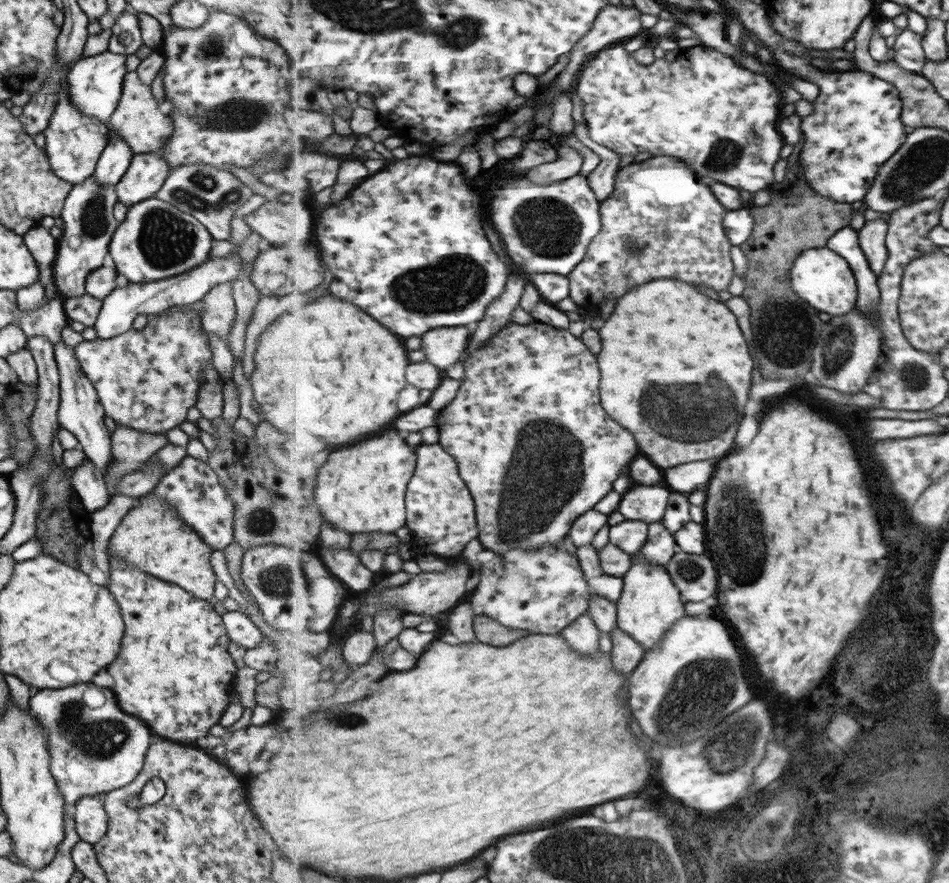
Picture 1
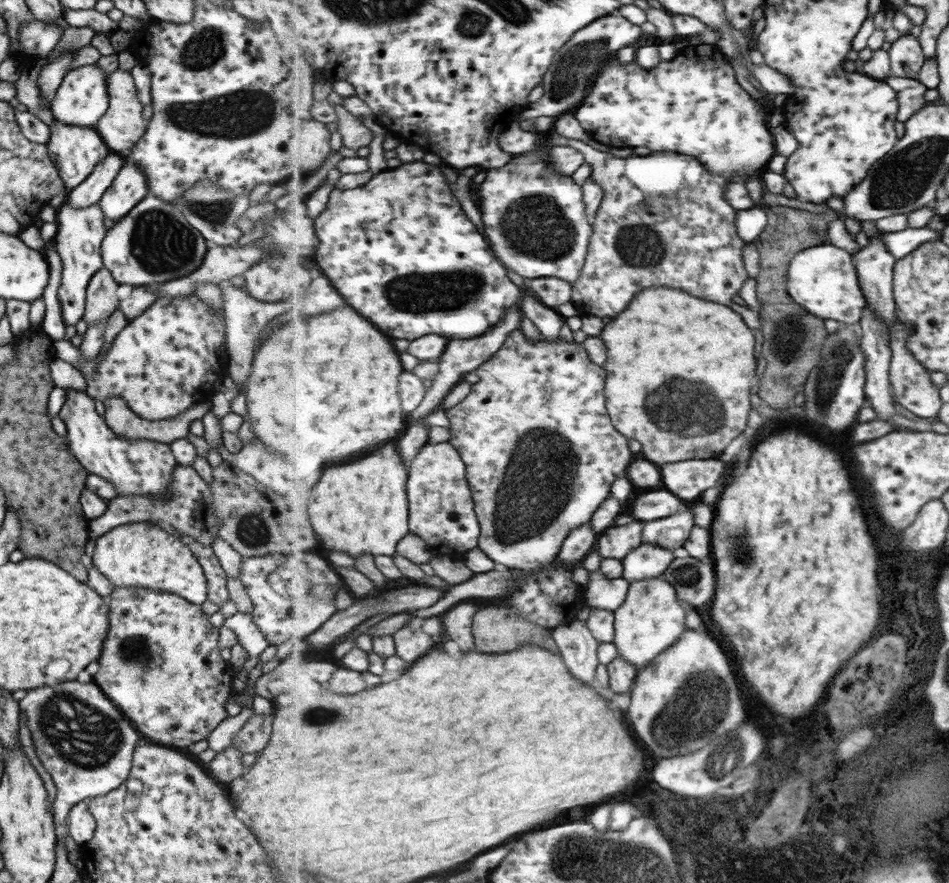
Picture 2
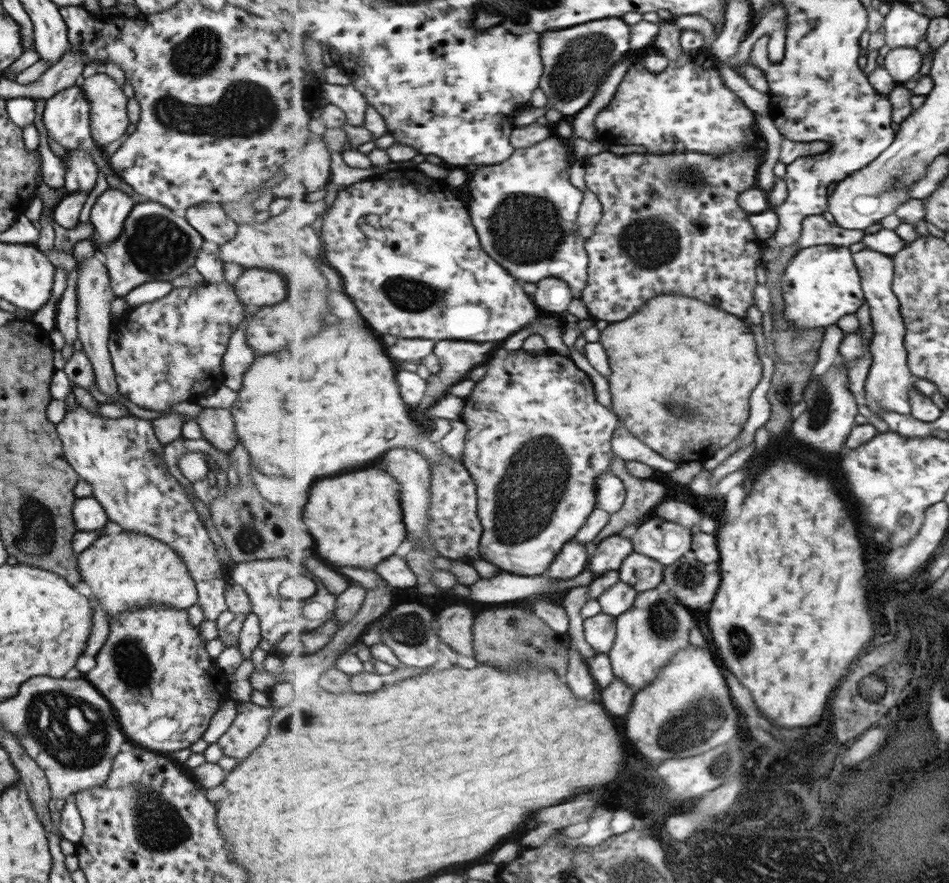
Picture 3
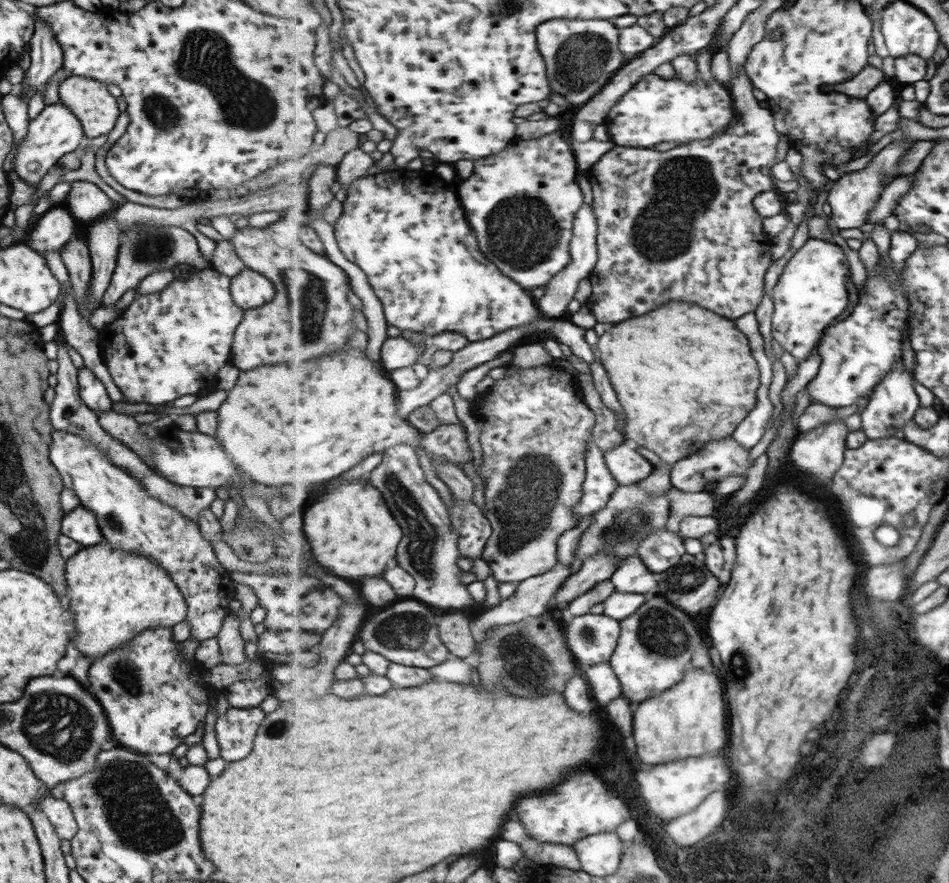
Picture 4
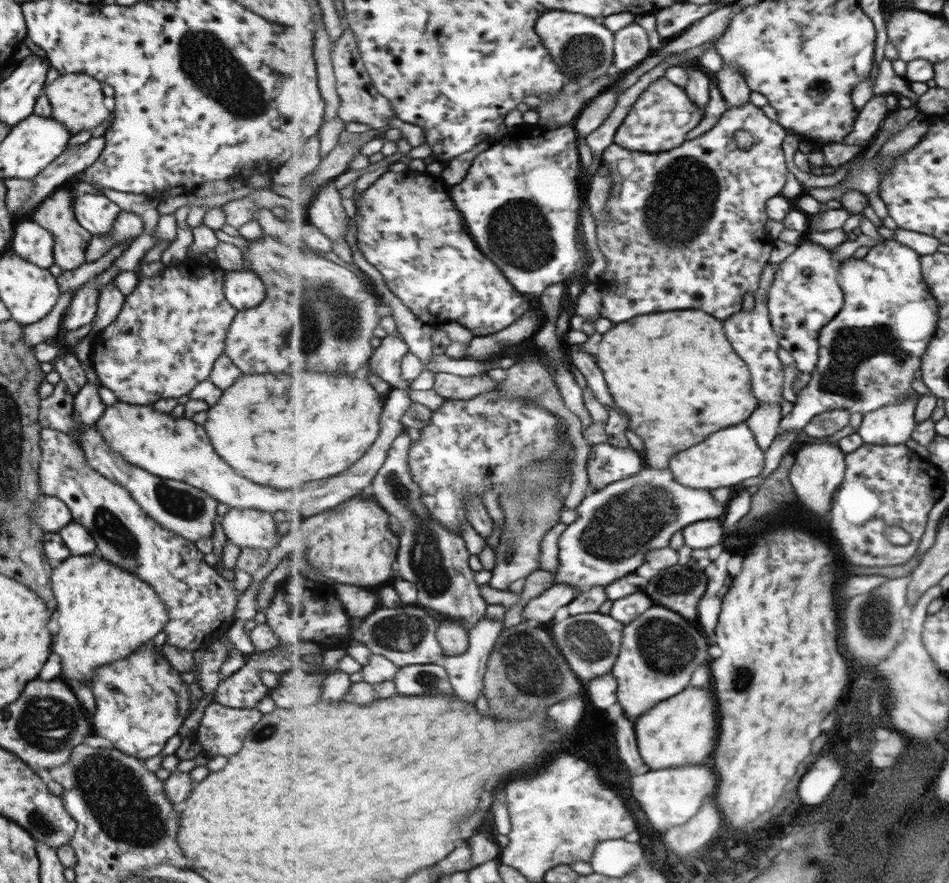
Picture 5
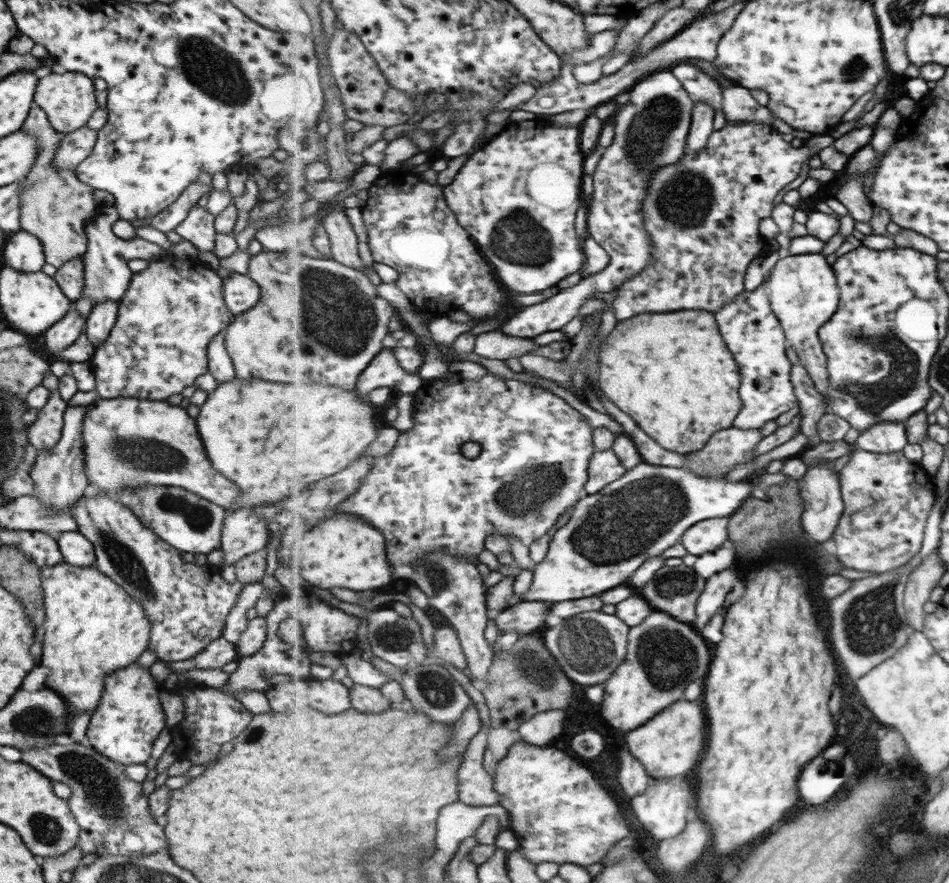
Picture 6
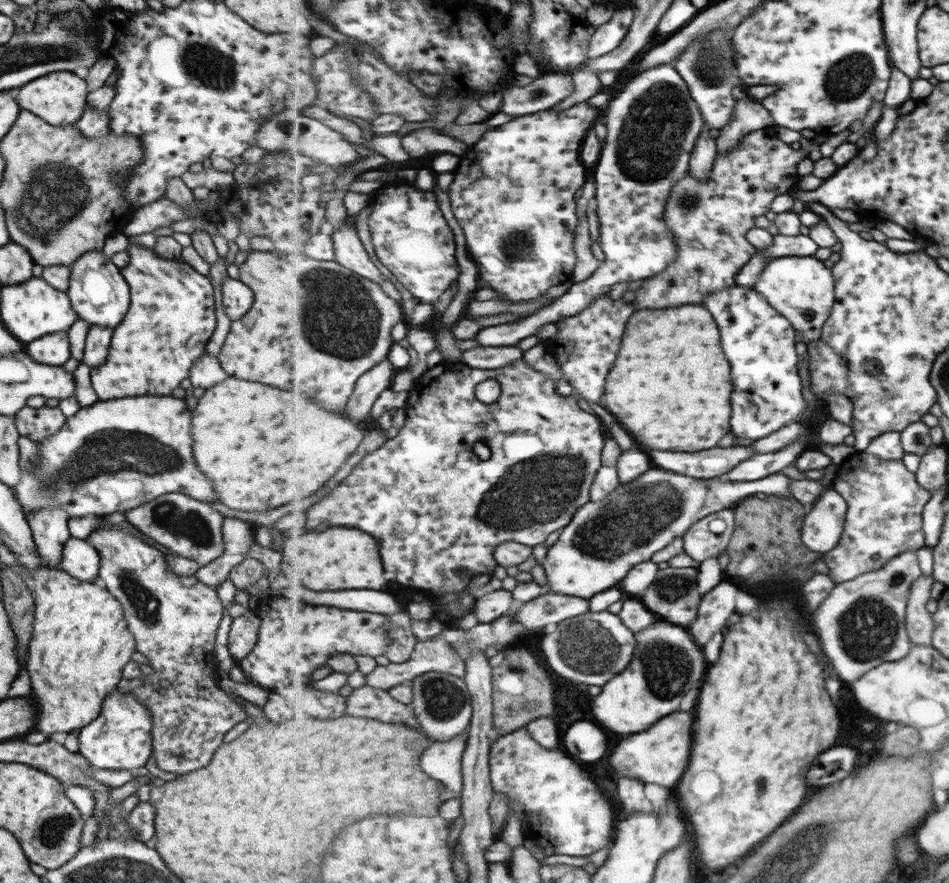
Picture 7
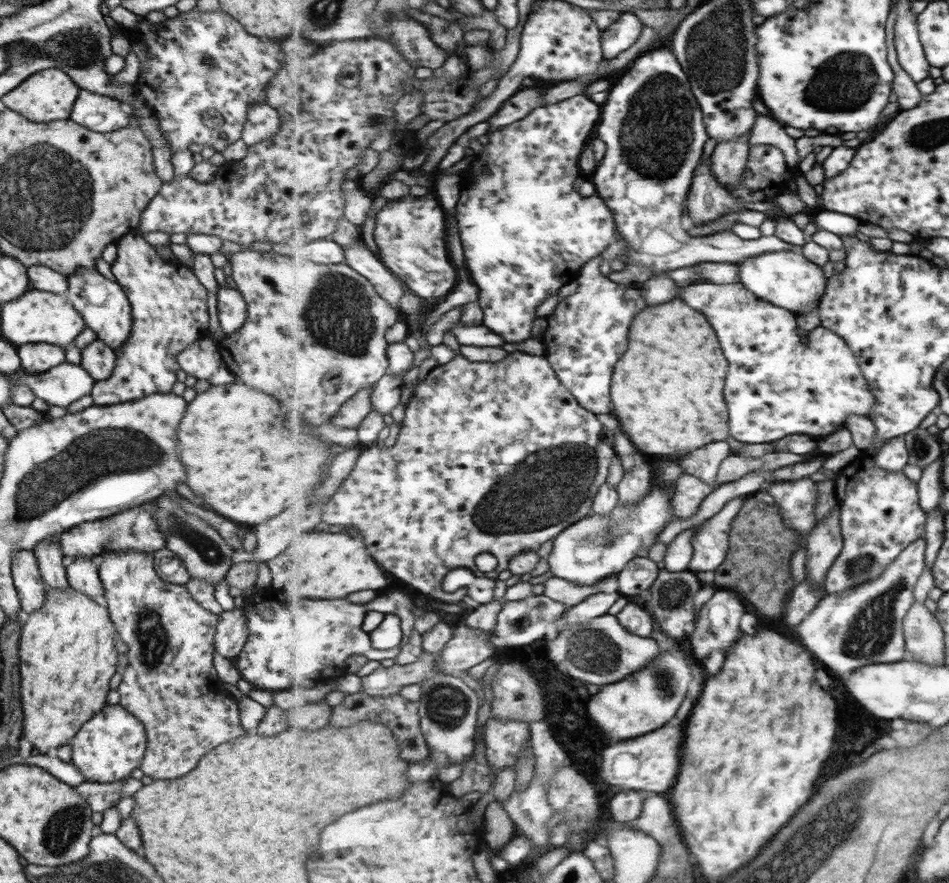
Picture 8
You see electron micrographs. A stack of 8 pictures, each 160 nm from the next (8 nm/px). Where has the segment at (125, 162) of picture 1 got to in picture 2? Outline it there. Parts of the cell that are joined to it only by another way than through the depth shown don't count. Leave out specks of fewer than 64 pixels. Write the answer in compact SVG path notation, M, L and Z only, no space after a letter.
M109 151L97 162L83 182L67 190L64 202L69 203L71 208L85 208L97 203L123 163L121 154Z

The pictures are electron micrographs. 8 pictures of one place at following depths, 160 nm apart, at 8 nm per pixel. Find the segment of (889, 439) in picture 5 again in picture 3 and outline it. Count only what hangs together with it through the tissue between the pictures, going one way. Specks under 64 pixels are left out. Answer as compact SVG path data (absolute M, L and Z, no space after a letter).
M865 248L854 254L854 262L858 266L859 273L862 274L862 287L866 294L874 329L874 337L870 344L873 361L865 381L867 406L879 418L882 418L883 411L911 415L909 387L915 384L916 379L908 365L908 350L904 343L906 324L900 311L900 301L893 290L894 257Z

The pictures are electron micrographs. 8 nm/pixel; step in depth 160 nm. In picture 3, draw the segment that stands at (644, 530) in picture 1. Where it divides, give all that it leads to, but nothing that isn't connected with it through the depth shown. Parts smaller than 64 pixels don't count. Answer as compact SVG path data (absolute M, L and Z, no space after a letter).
M613 535L602 540L590 558L589 569L593 569L596 578L610 570L619 570L623 561L635 552L632 537Z

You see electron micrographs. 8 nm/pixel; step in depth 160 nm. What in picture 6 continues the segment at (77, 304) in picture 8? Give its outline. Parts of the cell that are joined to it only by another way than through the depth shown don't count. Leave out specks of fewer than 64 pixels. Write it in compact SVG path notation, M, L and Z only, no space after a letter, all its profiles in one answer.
M103 204L96 212L98 213L84 226L87 244L86 252L81 258L81 262L83 262L83 286L81 294L79 294L79 298L87 298L91 302L91 306L97 306L103 302L118 303L123 298L131 279L132 273L126 264L131 258L139 258L149 262L151 258L168 255L168 252L147 242L147 240L116 238L113 235L112 226L120 218L113 205Z

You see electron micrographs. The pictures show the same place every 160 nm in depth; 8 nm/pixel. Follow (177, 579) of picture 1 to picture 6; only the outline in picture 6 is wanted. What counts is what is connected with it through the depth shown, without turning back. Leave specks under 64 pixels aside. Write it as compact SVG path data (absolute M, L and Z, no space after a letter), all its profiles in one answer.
M61 562L41 567L40 581L43 589L44 622L47 625L45 636L41 640L39 662L51 670L49 678L45 678L45 686L55 690L67 702L69 719L79 716L79 712L83 710L93 710L97 706L104 678L110 672L136 661L141 652L147 649L150 622L139 602L94 566L78 567Z

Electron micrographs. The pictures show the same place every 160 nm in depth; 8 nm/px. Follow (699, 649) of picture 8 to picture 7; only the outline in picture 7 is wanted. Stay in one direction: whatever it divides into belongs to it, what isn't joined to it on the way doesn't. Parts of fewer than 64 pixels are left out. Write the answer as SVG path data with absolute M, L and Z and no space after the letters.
M725 579L702 598L697 620L691 627L691 634L702 648L727 626L731 614L735 614L737 592L739 588Z

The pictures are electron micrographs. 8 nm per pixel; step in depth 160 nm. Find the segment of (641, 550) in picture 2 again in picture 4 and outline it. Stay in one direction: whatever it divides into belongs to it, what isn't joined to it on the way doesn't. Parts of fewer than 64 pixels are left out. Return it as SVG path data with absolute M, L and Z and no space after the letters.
M639 555L622 562L610 578L619 592L649 594L656 592L659 581Z

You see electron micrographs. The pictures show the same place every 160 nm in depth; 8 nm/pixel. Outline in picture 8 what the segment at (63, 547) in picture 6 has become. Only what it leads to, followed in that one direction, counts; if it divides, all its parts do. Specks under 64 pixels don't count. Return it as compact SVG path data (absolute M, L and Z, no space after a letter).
M101 556L75 557L65 561L64 569L68 586L92 599L103 594L102 584L98 577Z

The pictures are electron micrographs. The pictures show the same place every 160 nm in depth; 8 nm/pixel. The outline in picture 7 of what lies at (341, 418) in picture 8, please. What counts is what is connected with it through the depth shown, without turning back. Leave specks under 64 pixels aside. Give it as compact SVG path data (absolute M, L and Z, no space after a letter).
M388 358L367 372L358 381L344 411L345 415L357 422L367 422L381 394L389 392L397 372L399 371L395 370L395 365Z

